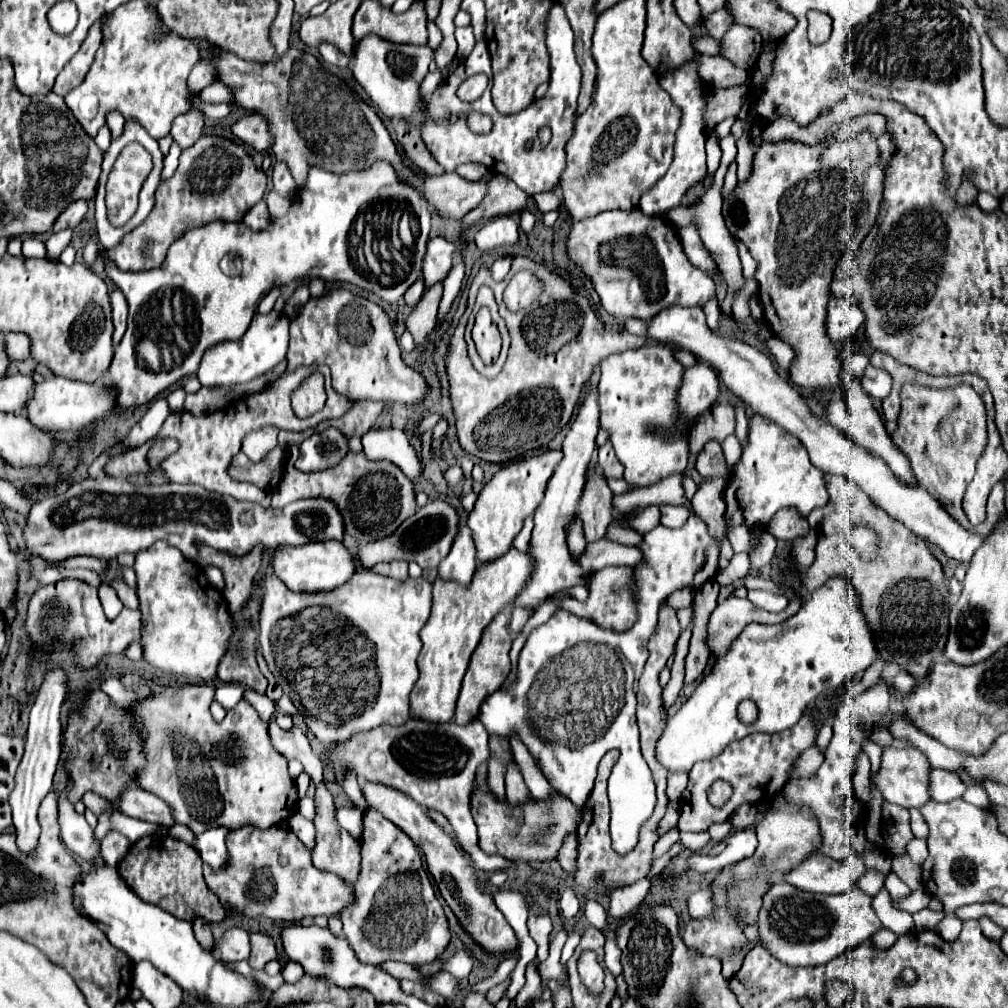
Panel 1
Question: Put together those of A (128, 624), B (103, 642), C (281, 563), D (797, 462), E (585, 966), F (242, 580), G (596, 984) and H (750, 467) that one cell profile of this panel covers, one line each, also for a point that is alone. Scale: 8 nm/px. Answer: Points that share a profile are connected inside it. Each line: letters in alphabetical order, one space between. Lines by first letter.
A B
C
D H
E G
F

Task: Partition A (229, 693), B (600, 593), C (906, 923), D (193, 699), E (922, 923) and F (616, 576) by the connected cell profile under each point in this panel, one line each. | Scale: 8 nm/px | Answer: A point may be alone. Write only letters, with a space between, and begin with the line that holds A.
A
B F
C
D
E

